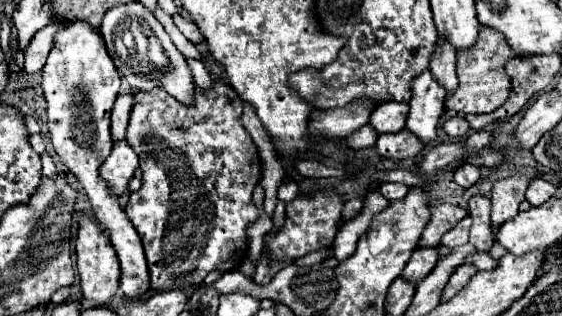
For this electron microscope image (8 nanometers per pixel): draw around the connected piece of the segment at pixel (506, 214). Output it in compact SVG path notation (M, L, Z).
M523 169L523 175L513 175L509 179L497 181L491 193L491 229L497 233L505 219L513 219L519 213L519 203L525 199L525 189L531 179L541 177L535 169Z

